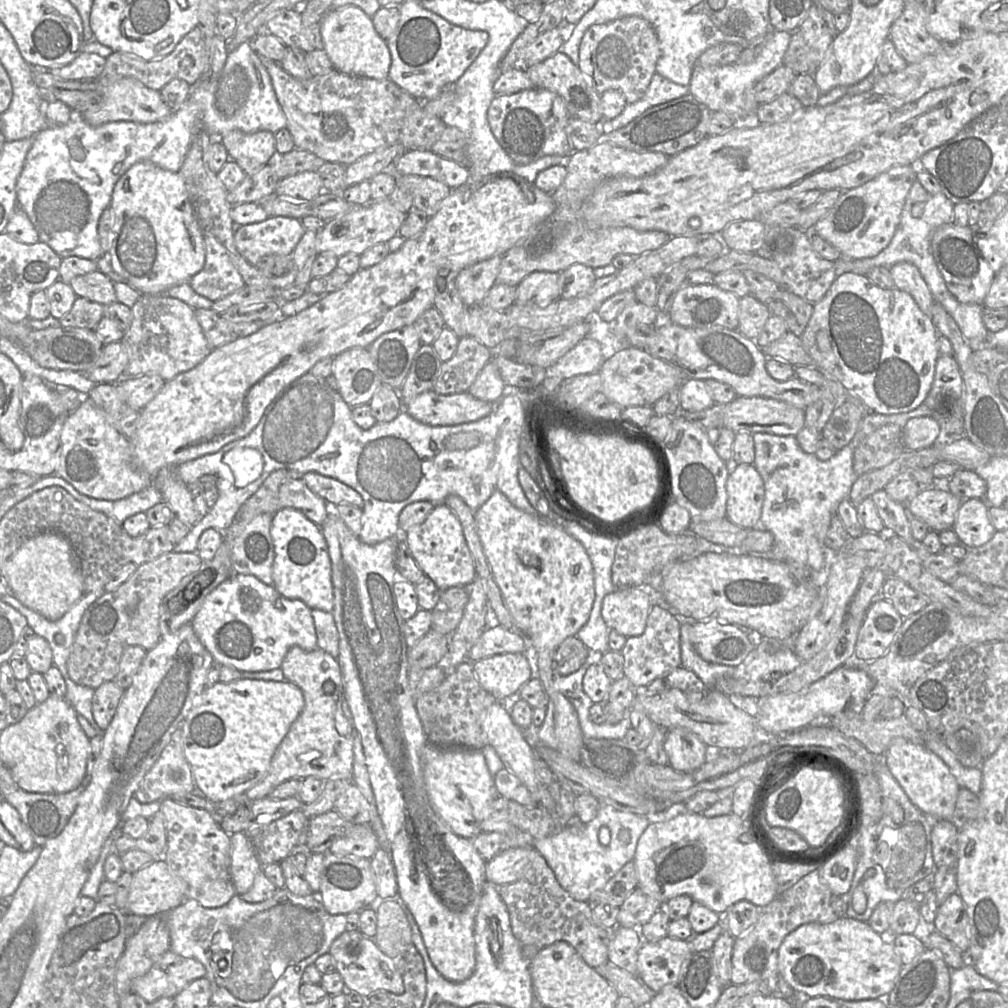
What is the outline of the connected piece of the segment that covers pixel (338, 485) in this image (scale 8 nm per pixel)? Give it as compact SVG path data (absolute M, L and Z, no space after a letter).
M307 472L300 478L313 493L323 498L327 504L351 504L359 508L363 506L363 499L356 490L334 478L315 472Z

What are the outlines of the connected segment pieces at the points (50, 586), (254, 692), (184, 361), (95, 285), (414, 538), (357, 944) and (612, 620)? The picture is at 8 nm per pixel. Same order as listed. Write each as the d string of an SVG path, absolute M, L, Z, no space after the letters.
M43 532L24 542L2 567L2 580L23 605L51 621L63 617L84 595L74 549L65 536L55 532Z
M238 679L230 683L217 682L207 687L201 700L183 722L182 751L196 784L196 792L213 802L221 802L259 783L268 773L276 749L288 733L305 705L301 689L287 680Z
M141 294L131 307L132 321L121 340L128 355L124 376L136 377L144 374L157 374L169 381L178 374L186 372L200 364L212 350L196 319L195 310L180 299L166 294Z
M96 270L73 278L69 285L78 297L87 298L107 307L117 301L113 281Z
M436 504L426 520L403 534L412 556L438 587L445 590L450 587L469 587L476 578L474 561L466 543L461 523L451 508L445 504Z
M345 931L332 943L328 952L335 961L338 972L347 991L354 991L367 998L376 991L388 991L395 994L404 992L401 975L396 969L394 960L384 954L376 942L357 931Z
M618 588L604 597L601 615L610 630L634 637L644 632L652 605L648 588Z

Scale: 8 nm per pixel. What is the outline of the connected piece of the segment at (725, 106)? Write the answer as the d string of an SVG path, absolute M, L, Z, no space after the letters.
M772 31L757 48L757 55L750 63L707 67L696 64L688 86L689 92L705 104L711 112L724 112L737 118L738 124L755 123L754 114L759 103L755 98L754 87L761 79L782 65L792 33Z

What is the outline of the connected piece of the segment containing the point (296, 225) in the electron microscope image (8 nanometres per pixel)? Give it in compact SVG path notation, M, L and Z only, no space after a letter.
M269 216L261 222L236 226L234 241L246 261L257 266L265 256L291 254L305 231L300 219Z

